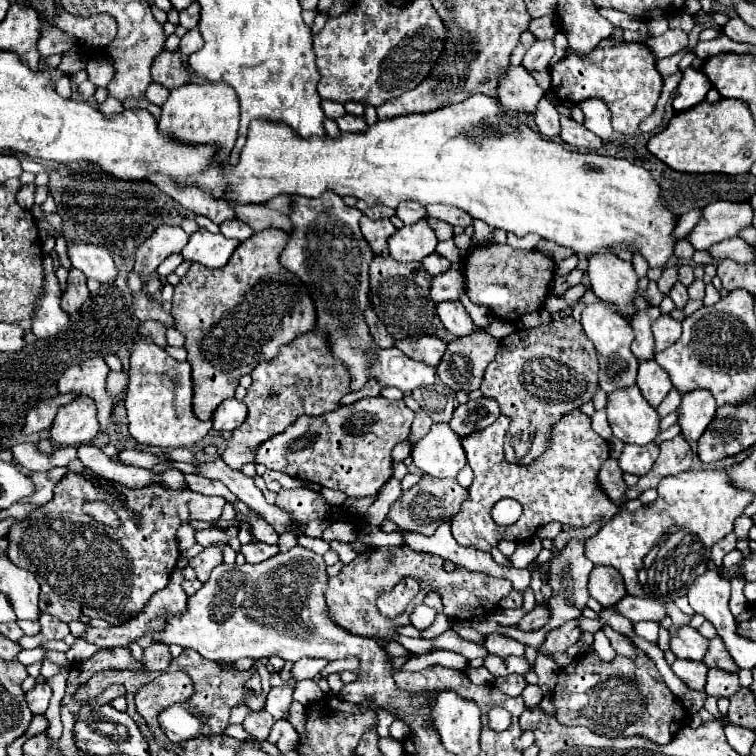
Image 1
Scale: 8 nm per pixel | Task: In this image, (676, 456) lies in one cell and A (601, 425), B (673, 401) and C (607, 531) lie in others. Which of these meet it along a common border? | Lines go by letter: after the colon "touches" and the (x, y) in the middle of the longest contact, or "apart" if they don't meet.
A: apart
B: apart
C: touches (671, 475)

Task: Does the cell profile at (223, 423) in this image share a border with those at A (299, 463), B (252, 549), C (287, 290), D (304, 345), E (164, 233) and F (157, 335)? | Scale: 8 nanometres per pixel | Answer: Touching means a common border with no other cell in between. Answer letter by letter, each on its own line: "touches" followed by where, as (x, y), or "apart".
A: apart
B: apart
C: touches (218, 405)
D: touches (246, 416)
E: apart
F: apart

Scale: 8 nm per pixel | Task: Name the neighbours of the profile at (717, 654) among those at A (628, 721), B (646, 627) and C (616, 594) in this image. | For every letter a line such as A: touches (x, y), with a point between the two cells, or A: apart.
A: apart
B: apart
C: apart

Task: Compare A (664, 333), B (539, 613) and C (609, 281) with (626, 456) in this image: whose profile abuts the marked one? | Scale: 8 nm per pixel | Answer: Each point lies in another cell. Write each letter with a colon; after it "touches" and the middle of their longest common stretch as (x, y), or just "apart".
A: apart
B: apart
C: apart

